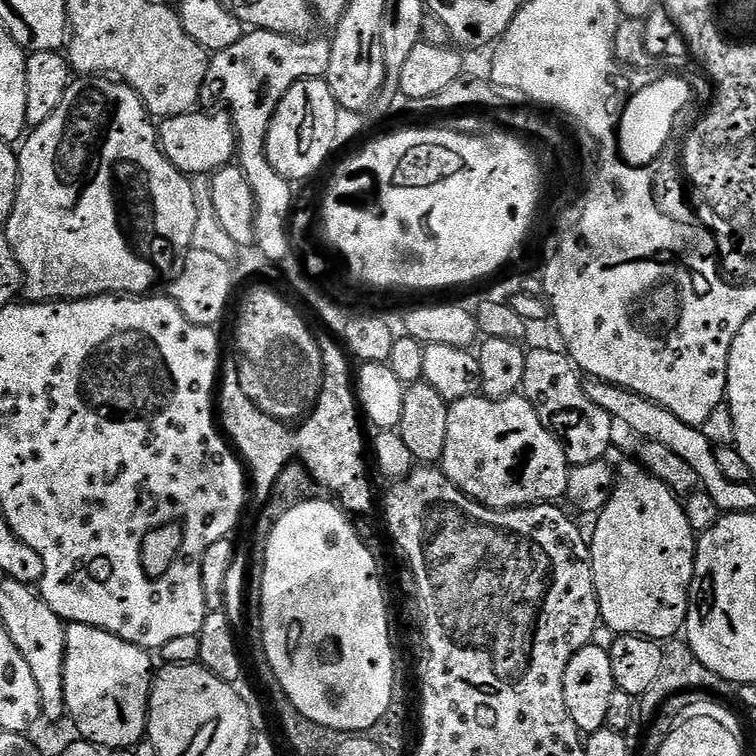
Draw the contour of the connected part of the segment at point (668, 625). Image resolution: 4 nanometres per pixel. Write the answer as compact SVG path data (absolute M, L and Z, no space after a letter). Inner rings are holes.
M639 463L618 468L612 497L595 517L596 529L590 532L592 581L600 603L600 619L613 633L621 636L644 636L648 640L668 642L681 635L688 621L688 595L694 578L697 533L692 531L684 513L681 497Z

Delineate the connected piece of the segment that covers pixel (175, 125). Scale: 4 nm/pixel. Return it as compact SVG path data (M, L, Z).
M225 111L212 114L191 112L186 115L165 117L158 126L157 139L168 160L184 175L211 175L227 167L235 157L236 132L231 115Z

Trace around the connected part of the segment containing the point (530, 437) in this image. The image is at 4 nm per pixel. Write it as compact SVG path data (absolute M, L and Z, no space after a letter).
M483 394L467 396L461 400L451 401L448 413L450 422L446 426L446 450L444 451L442 470L450 478L450 482L454 482L454 486L458 486L458 490L465 492L470 499L477 500L479 504L484 504L487 508L527 508L529 504L560 502L560 499L563 501L567 497L570 465L566 454L560 443L550 434L550 430L546 430L546 426L542 426L534 406L530 406L530 402L525 400L523 395L507 396L501 400L491 400L489 396Z

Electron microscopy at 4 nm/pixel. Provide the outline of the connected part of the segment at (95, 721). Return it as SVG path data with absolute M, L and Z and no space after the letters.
M68 624L64 655L64 707L67 719L80 731L81 741L95 744L101 750L135 749L148 730L148 699L152 693L154 667L145 649L134 646L101 628L85 624Z

